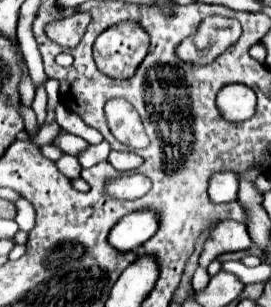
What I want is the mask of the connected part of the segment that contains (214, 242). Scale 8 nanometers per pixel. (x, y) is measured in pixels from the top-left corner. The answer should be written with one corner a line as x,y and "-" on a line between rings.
224,220
218,222
212,232
210,238
204,244
204,250
200,254
200,266
208,268
208,264
218,258
220,254
226,252
238,252
238,250
248,250
252,248
252,240
248,236
248,230
244,224
234,222
234,220

